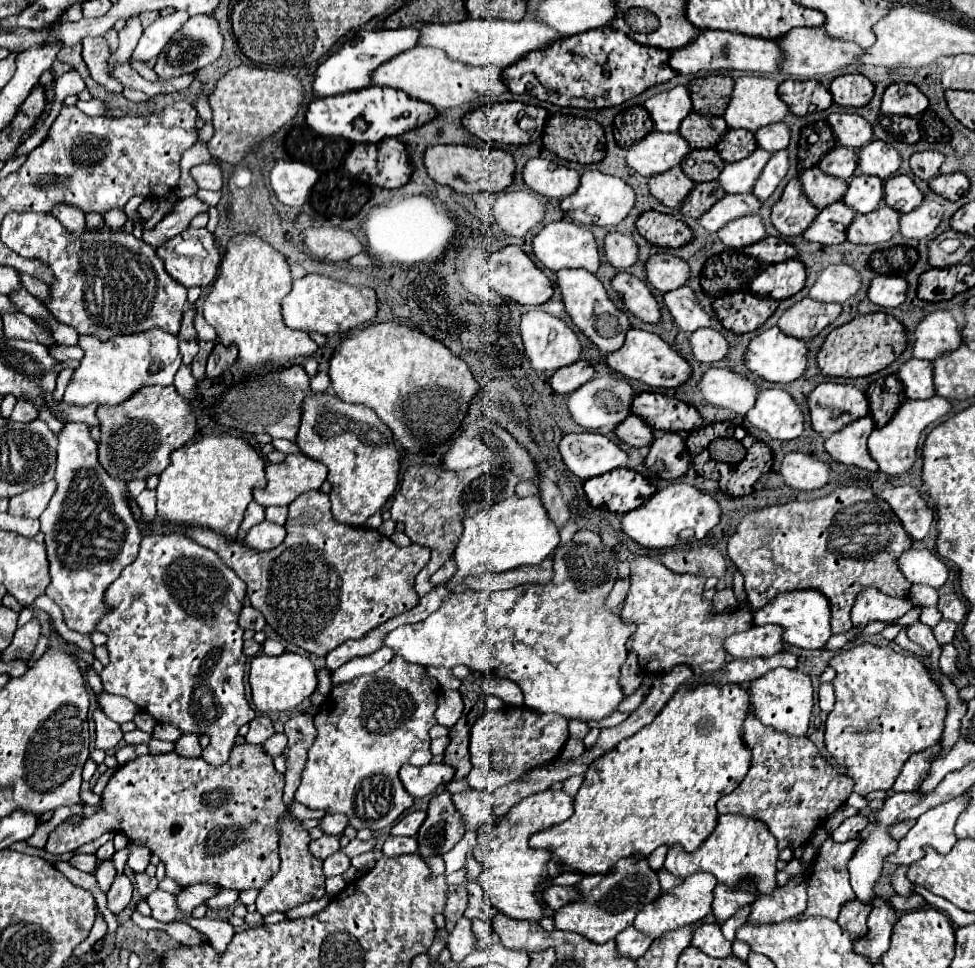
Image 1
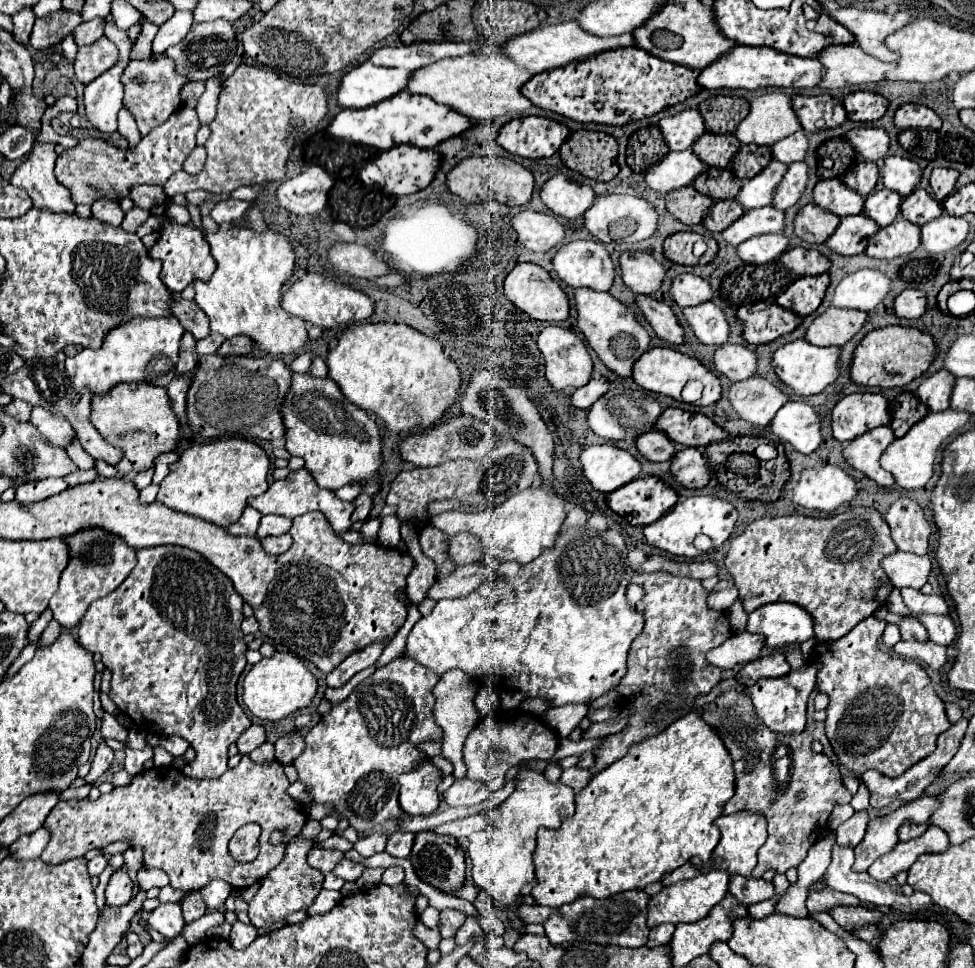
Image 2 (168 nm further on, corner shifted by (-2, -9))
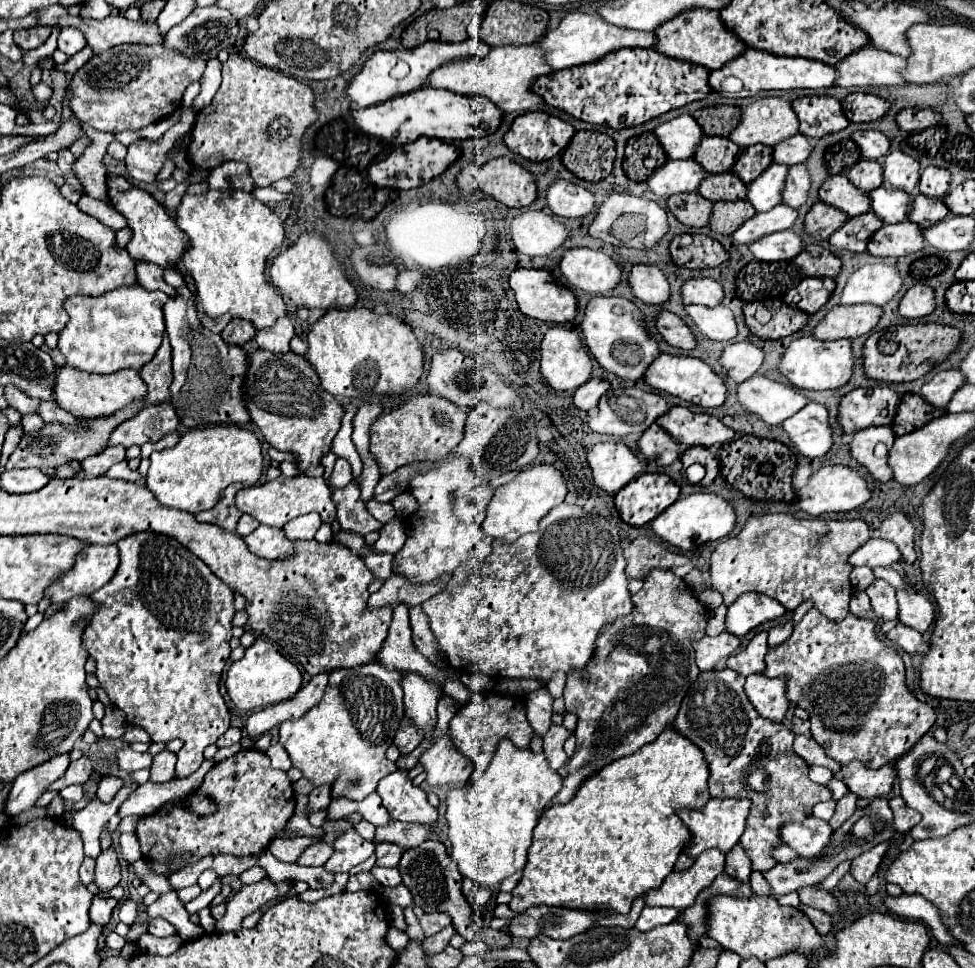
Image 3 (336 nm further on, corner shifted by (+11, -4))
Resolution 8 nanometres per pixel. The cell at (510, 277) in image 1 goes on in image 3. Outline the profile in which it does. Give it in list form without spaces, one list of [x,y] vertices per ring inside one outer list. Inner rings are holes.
[[[515,269],[509,275],[509,285],[515,293],[519,309],[535,319],[547,321],[547,323],[565,323],[571,321],[577,315],[577,299],[575,295],[561,283],[553,279],[553,275],[545,269]]]

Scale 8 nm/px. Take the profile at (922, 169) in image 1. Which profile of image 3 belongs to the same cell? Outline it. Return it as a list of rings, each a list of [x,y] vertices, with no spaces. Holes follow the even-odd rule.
[[[927,167],[919,179],[919,193],[941,199],[949,191],[949,171],[939,167]]]

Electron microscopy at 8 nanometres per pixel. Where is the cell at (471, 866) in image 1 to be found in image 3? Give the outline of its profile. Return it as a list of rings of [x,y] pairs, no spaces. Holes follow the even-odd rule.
[[[427,913],[419,919],[419,923],[421,923],[425,935],[431,937],[431,935],[439,933],[443,927],[451,925],[451,915],[447,915],[447,913]]]

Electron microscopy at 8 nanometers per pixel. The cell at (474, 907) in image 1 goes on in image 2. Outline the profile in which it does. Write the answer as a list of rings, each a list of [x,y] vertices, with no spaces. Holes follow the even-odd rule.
[[[468,918],[468,920],[466,920],[466,924],[456,932],[454,942],[456,942],[456,946],[462,946],[462,944],[466,944],[472,936],[478,936],[480,932],[482,932],[480,922],[478,922],[478,920],[474,920],[474,918]]]

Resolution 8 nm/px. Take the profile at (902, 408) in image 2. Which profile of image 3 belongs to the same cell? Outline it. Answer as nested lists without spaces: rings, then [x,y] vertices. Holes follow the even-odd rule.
[[[905,393],[899,401],[897,415],[891,423],[891,429],[895,435],[905,435],[921,425],[925,425],[929,419],[945,415],[945,409],[935,409],[927,401],[921,399],[921,395]]]

